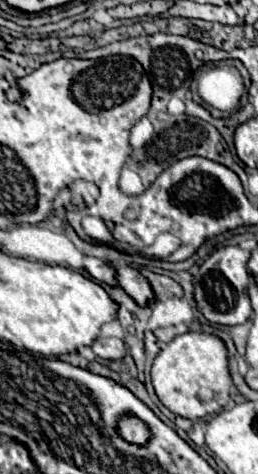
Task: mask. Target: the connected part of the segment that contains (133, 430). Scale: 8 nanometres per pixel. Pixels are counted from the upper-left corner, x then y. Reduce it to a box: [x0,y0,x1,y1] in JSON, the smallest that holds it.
[117,414,151,446]

